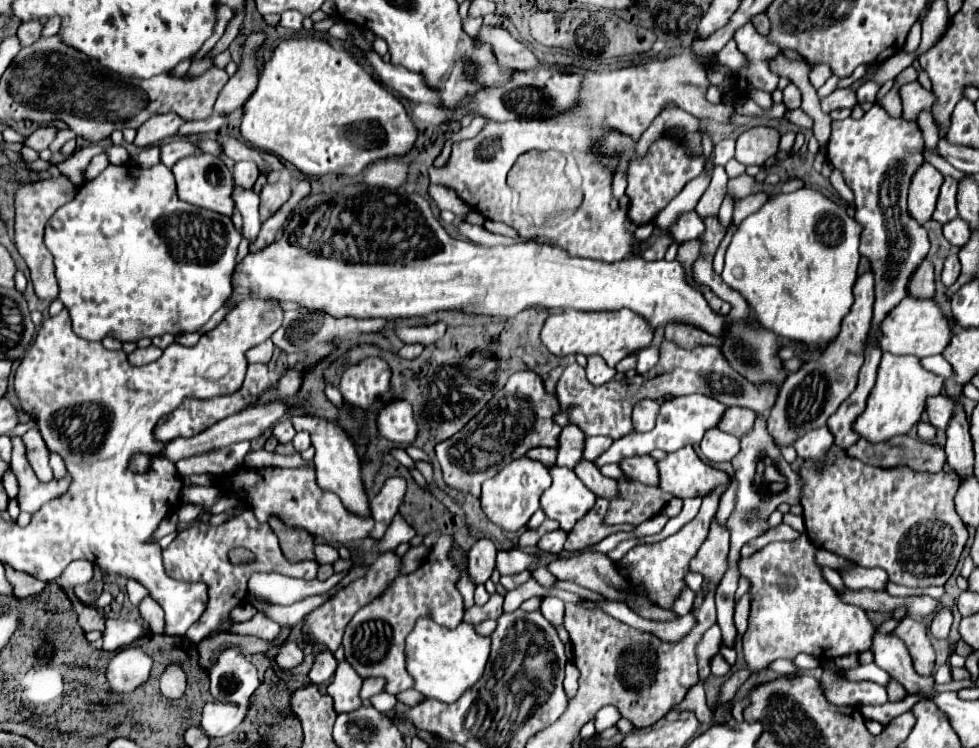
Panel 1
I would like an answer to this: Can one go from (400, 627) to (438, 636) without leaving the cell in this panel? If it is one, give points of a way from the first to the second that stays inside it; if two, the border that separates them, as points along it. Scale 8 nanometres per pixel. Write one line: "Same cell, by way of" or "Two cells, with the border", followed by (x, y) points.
Two cells, with the border (407, 670), (406, 637), (408, 637), (421, 618), (433, 619), (437, 624), (448, 629), (458, 627), (463, 620)

